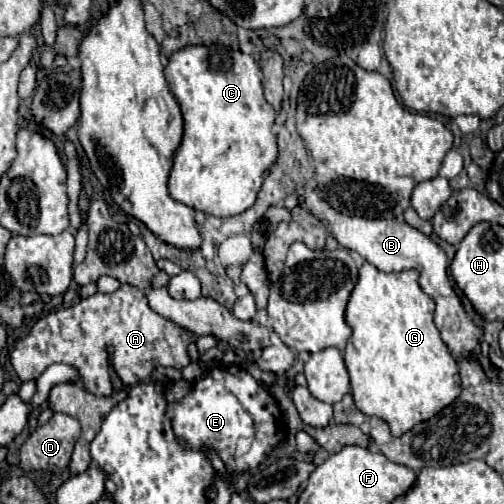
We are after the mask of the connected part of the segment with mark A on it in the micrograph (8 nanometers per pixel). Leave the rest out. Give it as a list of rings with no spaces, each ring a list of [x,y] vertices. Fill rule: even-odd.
[[[122,284],[112,294],[88,296],[76,306],[61,308],[39,317],[30,334],[16,344],[10,354],[10,362],[22,382],[38,378],[52,364],[68,364],[78,370],[84,388],[94,396],[112,394],[110,382],[110,358],[107,347],[114,348],[112,366],[124,386],[146,382],[152,378],[158,366],[170,366],[184,370],[190,364],[188,346],[192,344],[192,334],[178,326],[176,322],[156,314],[148,306],[146,292]],[[100,340],[104,344],[100,344]]]

